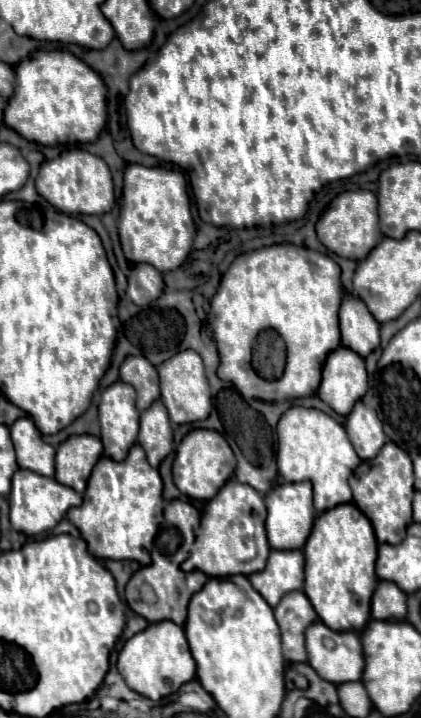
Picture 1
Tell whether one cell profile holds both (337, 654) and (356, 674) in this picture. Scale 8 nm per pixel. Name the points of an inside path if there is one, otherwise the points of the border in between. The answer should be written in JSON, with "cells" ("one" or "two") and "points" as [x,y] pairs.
{"cells":"one","points":[[346,665]]}

